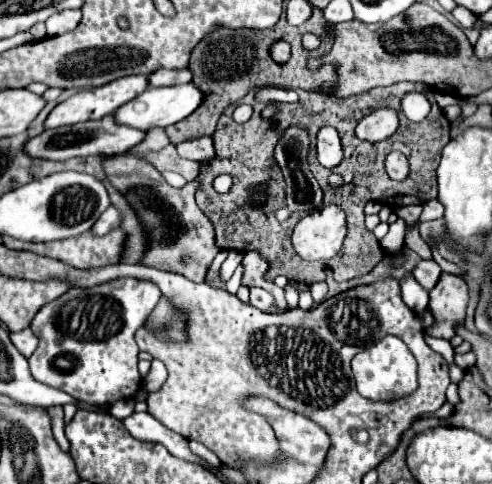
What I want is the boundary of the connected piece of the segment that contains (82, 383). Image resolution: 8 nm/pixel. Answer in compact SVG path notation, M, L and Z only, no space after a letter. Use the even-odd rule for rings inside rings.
M117 279L93 289L73 287L53 303L45 303L31 321L31 331L39 337L39 347L29 357L33 379L103 407L133 397L141 387L137 371L139 347L133 335L137 325L153 311L157 299L159 291L153 283Z

